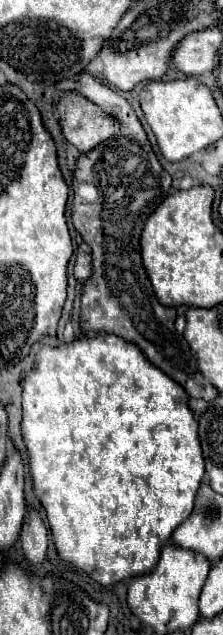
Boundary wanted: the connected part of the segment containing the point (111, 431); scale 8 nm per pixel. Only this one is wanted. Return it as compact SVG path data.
M97 334L95 338L89 336L79 336L69 344L61 346L41 346L35 352L33 366L25 378L23 384L23 438L25 446L29 452L29 468L33 476L33 486L39 492L39 498L45 506L47 520L53 532L53 540L57 546L59 556L63 562L71 562L77 570L89 574L103 586L111 586L115 582L121 582L125 578L145 574L153 570L153 566L159 560L161 546L167 544L171 538L173 530L185 522L193 510L195 494L201 484L201 478L205 474L205 462L203 462L203 452L201 452L201 442L197 434L197 420L193 412L189 410L189 394L181 390L173 378L169 378L165 372L157 370L149 360L145 360L145 354L141 352L139 346L133 342L125 342L123 338L115 334Z

